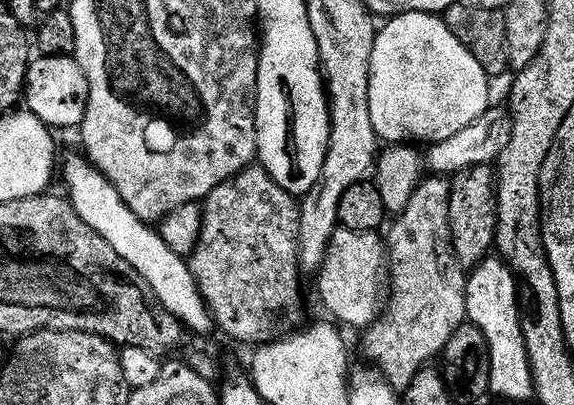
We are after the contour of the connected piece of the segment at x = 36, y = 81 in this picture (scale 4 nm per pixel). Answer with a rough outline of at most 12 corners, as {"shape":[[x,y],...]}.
{"shape":[[35,55],[25,111],[47,129],[77,129],[88,78],[73,55]]}

